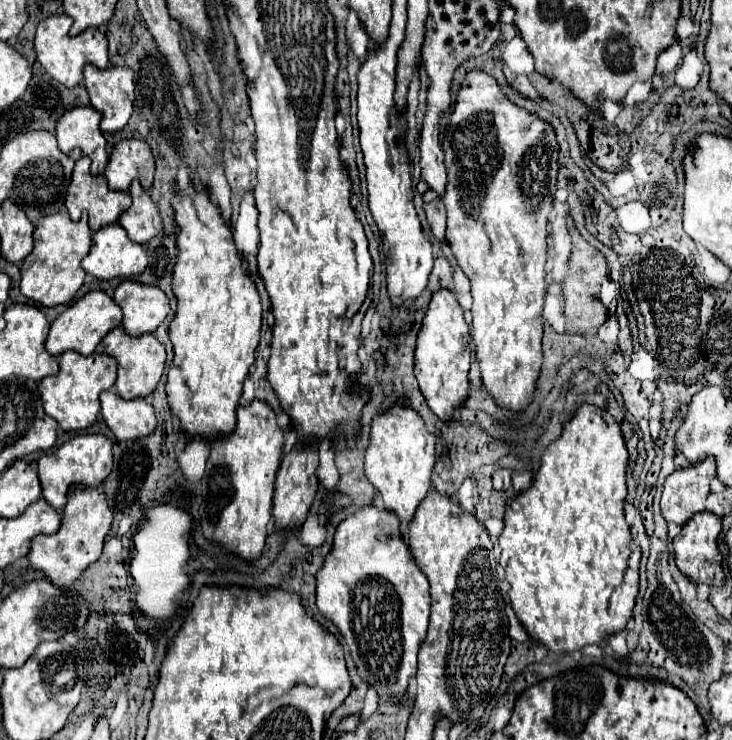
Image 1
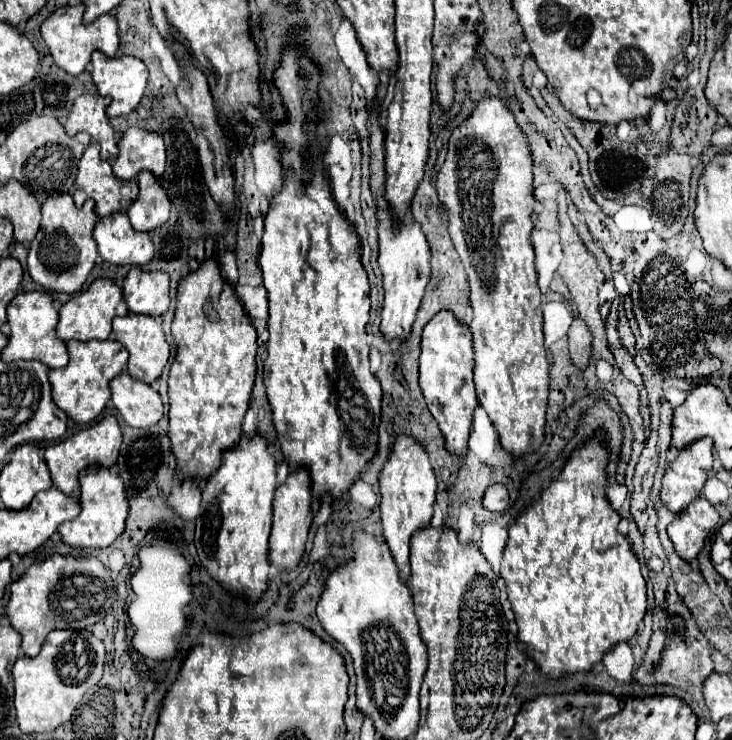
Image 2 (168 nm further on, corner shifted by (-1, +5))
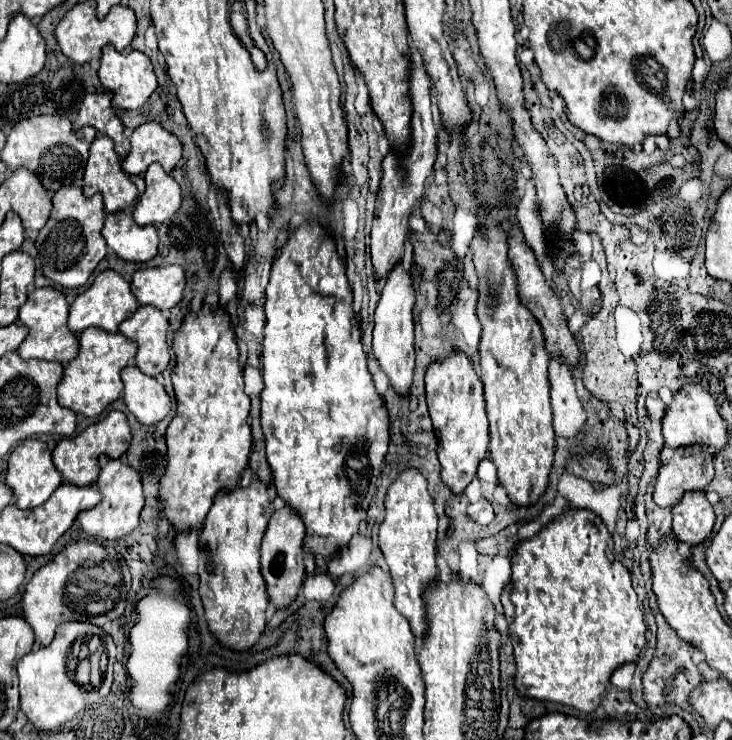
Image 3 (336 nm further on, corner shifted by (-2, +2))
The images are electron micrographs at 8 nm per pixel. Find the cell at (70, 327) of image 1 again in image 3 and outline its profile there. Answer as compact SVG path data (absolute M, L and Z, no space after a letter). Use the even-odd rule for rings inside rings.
M104 270L100 272L94 282L90 284L90 288L86 292L82 292L70 306L70 316L68 316L68 328L74 334L80 334L82 330L96 326L102 328L106 332L118 332L118 326L122 320L126 320L128 316L132 316L138 308L138 300L132 296L130 292L130 282L124 280L118 272L114 270Z

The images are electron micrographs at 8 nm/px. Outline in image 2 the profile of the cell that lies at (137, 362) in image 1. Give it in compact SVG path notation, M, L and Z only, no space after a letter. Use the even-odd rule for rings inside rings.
M129 313L125 317L115 317L113 337L129 351L129 361L127 361L129 375L135 381L141 381L147 385L155 383L169 359L169 345L165 341L165 333L163 333L159 321L153 317L143 317L143 315L133 315L133 313Z

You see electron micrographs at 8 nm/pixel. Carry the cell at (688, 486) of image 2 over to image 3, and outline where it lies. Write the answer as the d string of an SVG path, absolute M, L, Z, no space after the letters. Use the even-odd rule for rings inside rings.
M692 444L692 446L684 446L684 448L676 448L674 456L666 462L660 464L658 468L658 476L654 480L654 502L660 508L670 508L678 502L678 498L688 492L688 490L704 490L714 478L714 464L712 464L712 454L708 452L706 446L702 444Z

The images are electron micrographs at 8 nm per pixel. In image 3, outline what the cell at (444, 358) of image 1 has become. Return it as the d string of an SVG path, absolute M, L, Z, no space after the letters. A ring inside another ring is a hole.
M454 352L442 362L436 362L426 372L426 400L434 432L438 438L438 462L442 466L440 478L454 492L462 494L474 480L480 460L488 452L488 418L484 410L482 382L466 354Z

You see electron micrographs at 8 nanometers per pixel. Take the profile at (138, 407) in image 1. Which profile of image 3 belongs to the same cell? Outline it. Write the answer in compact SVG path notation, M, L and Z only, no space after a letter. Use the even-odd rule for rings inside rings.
M134 364L124 368L122 380L124 402L140 424L158 424L168 416L172 402L164 390L164 384L152 376L142 374Z

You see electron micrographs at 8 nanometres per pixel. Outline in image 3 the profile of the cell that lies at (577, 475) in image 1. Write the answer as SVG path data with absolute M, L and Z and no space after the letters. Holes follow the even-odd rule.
M568 508L562 516L558 516L550 526L542 528L536 536L522 540L514 554L512 554L512 580L510 584L504 588L502 592L502 606L504 606L504 616L510 628L510 642L514 646L514 662L516 662L516 674L514 674L514 686L516 692L524 698L534 698L540 702L558 702L558 704L566 704L572 706L580 712L594 712L600 704L600 700L604 698L606 686L610 682L610 676L616 668L620 668L626 662L638 662L644 646L646 646L646 624L644 624L644 614L642 608L638 604L638 596L632 588L632 578L628 574L628 570L618 562L618 560L610 560L608 558L608 548L612 546L612 538L602 522L600 516L596 516L590 510L576 510L576 508Z

